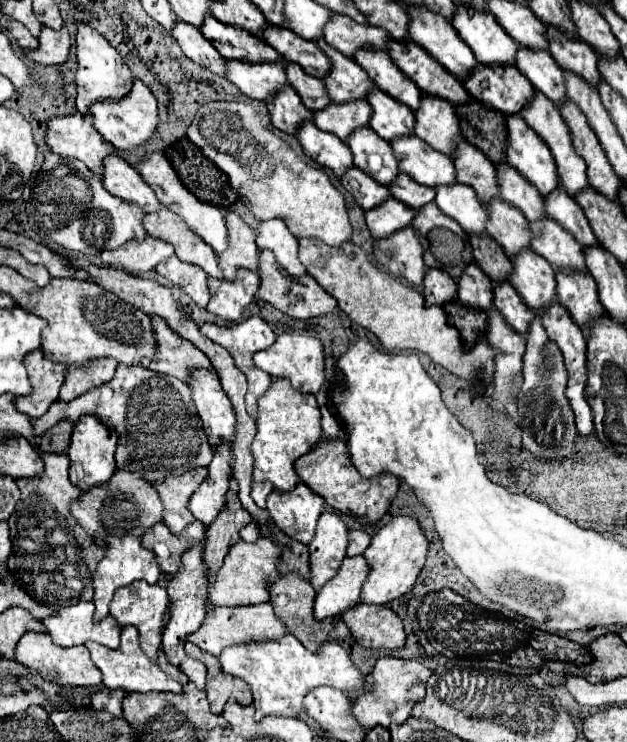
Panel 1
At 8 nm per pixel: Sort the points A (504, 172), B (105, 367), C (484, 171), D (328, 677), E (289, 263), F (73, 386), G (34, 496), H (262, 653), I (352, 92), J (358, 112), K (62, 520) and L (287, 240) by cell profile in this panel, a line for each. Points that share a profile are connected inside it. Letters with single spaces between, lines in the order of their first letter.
A
B F
C
D H
E L
G K
I
J

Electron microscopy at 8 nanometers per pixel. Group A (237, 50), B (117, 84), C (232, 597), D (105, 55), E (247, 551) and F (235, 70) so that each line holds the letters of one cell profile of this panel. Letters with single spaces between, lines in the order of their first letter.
A
B D
C E
F

